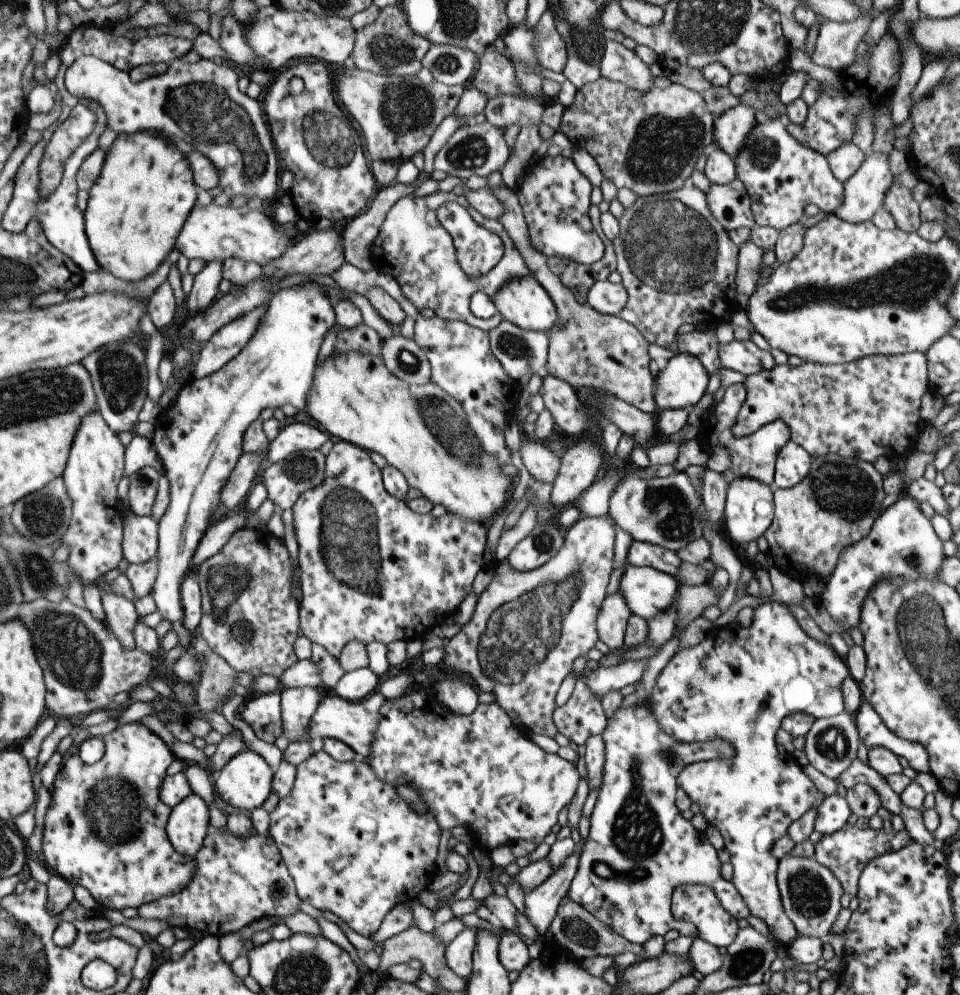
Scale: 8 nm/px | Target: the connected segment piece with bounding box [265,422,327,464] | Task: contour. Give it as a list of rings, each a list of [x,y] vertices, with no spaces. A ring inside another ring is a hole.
[[[303,422],[287,424],[268,444],[266,464],[276,463],[287,455],[299,451],[314,451],[327,440],[327,434]]]

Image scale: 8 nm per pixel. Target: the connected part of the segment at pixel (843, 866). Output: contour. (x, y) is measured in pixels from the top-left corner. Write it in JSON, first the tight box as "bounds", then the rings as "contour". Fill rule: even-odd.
{"bounds":[812,825,911,897],"contour":[[[843,825],[838,831],[828,835],[822,835],[818,842],[813,845],[814,855],[812,856],[821,866],[824,866],[839,881],[842,892],[850,897],[855,896],[858,889],[858,878],[864,866],[875,857],[899,850],[911,842],[907,831],[884,832],[883,829],[875,830],[868,827],[860,830],[855,825]]]}

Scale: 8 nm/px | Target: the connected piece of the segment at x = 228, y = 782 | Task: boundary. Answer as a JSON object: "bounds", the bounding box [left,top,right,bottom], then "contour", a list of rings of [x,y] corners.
{"bounds":[214,749,272,811],"contour":[[[245,749],[223,766],[214,787],[223,802],[250,811],[271,794],[272,773],[261,756]]]}

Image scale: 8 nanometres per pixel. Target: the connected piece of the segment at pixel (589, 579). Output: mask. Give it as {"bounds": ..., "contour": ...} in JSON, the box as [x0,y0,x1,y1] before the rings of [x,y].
{"bounds":[440,514,615,738],"contour":[[[608,514],[600,517],[585,516],[579,518],[569,528],[563,531],[563,546],[555,553],[555,556],[551,557],[540,567],[527,572],[514,571],[513,568],[508,565],[507,559],[497,561],[492,568],[494,570],[494,575],[492,576],[491,581],[485,590],[483,590],[476,598],[476,604],[469,621],[464,625],[461,625],[459,631],[454,636],[445,640],[442,648],[443,656],[440,668],[449,674],[465,677],[475,686],[479,693],[491,692],[494,696],[494,702],[497,703],[508,715],[513,714],[513,716],[517,718],[518,725],[521,724],[521,726],[529,728],[529,730],[535,734],[543,734],[549,736],[549,738],[553,738],[555,733],[558,732],[552,719],[552,712],[556,707],[555,701],[553,701],[555,692],[557,692],[561,680],[563,680],[563,678],[565,678],[571,671],[571,663],[573,660],[575,660],[577,656],[585,656],[594,648],[594,644],[598,640],[596,633],[596,616],[602,600],[606,596],[606,586],[608,585],[608,580],[612,571],[613,537],[615,536],[615,528],[613,526],[614,524]]]}

